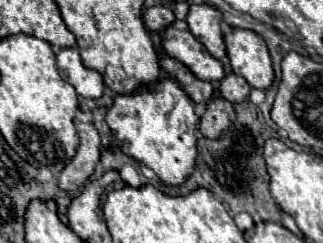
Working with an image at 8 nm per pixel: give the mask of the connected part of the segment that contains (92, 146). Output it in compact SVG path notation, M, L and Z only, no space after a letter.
M74 120L80 146L76 156L66 164L66 168L60 174L60 188L64 190L78 190L88 176L94 172L98 160L100 160L100 134L92 122L80 122Z

